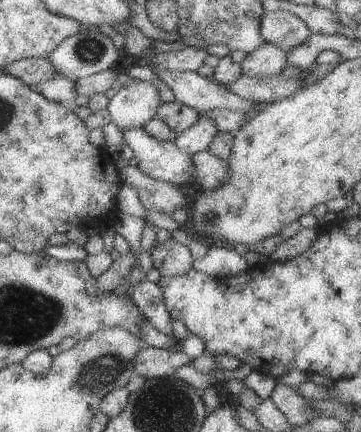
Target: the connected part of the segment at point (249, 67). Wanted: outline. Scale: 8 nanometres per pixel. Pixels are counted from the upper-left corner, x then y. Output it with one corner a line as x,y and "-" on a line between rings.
273,43
257,47
241,63
242,75
247,77
273,77
287,66
287,54

